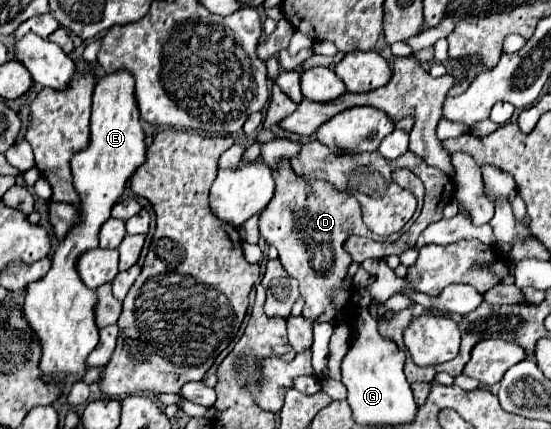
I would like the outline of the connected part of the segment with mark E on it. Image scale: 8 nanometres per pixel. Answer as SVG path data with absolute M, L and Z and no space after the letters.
M125 70L109 74L97 82L93 92L89 146L71 158L73 186L79 194L79 220L53 250L51 270L47 276L35 280L27 288L23 310L29 326L43 342L43 356L39 366L45 374L83 372L87 368L85 358L99 340L99 328L95 324L97 294L83 284L75 266L83 252L99 246L99 230L109 220L113 204L123 194L125 184L133 172L145 162L147 146L133 90L135 80Z

